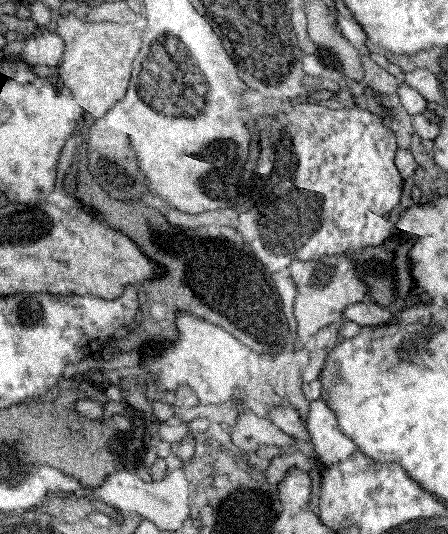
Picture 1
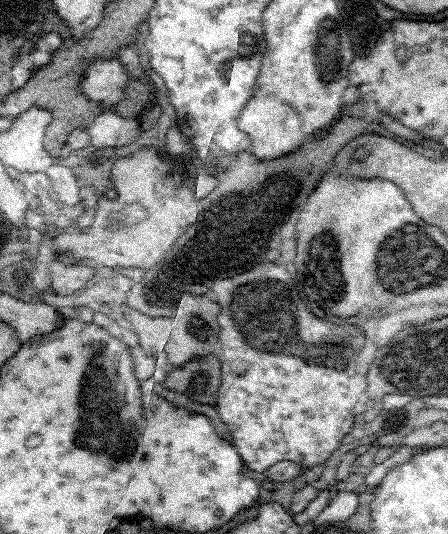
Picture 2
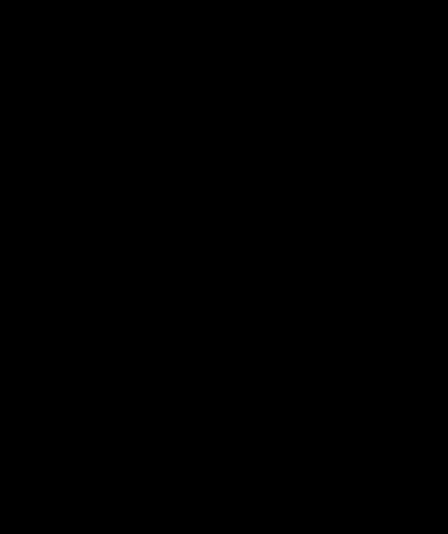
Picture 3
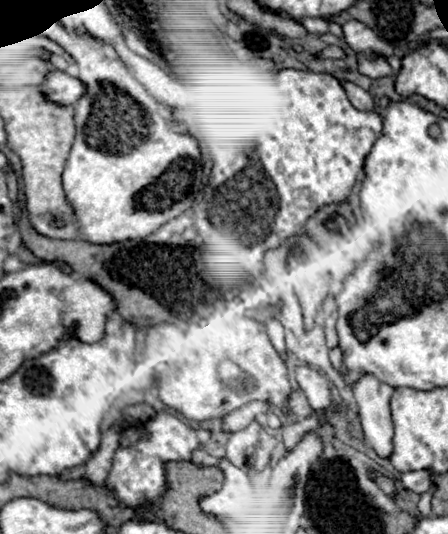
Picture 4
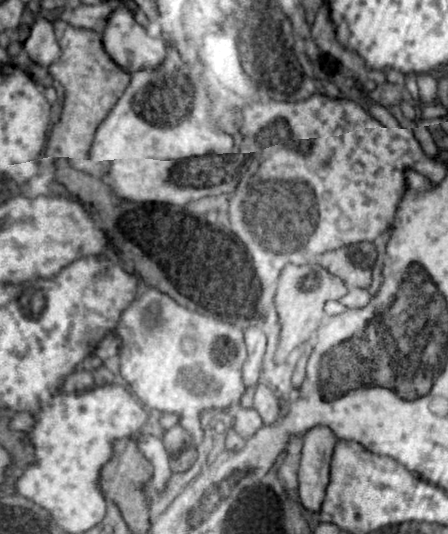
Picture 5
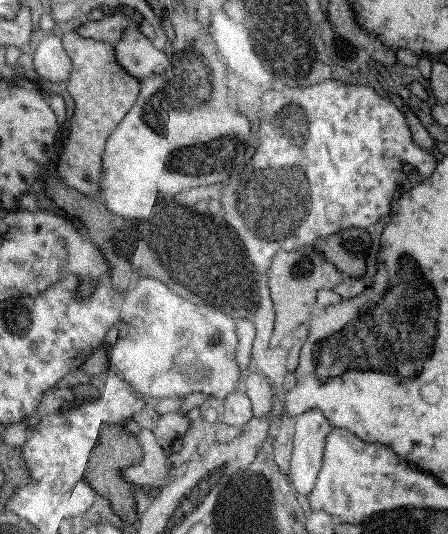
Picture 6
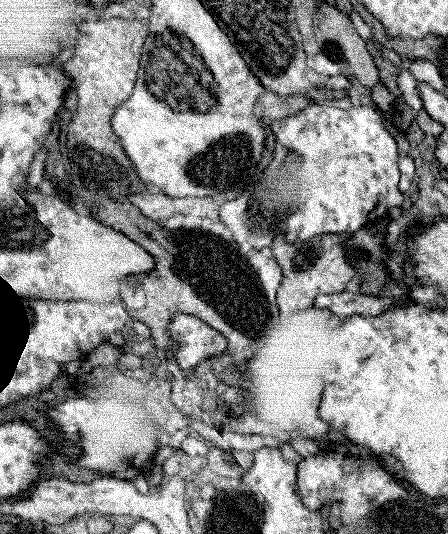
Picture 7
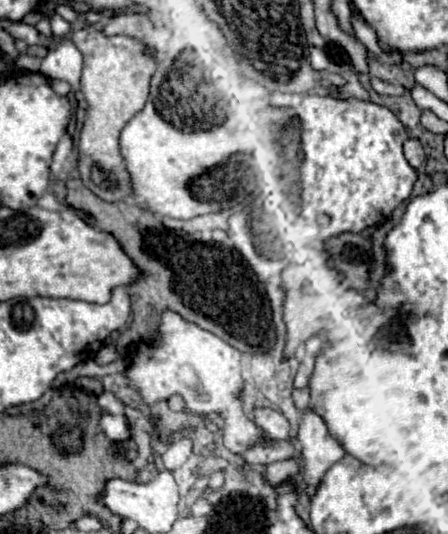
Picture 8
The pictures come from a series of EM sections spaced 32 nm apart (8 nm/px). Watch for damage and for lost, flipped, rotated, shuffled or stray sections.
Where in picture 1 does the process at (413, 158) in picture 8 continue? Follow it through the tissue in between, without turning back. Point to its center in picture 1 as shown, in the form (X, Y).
(405, 161)

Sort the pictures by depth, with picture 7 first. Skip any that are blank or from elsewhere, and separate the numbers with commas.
7, 1, 8, 2, 4, 6, 5

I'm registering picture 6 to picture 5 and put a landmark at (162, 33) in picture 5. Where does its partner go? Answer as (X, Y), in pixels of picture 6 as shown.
(176, 17)

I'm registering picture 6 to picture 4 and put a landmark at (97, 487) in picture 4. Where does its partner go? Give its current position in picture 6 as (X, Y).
(17, 445)

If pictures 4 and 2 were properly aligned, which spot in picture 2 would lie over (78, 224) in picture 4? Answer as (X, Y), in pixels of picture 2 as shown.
(347, 168)

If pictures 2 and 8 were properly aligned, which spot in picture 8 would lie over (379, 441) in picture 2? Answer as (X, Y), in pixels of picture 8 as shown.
(360, 63)

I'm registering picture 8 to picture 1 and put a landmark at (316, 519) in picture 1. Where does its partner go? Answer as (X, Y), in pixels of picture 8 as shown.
(307, 525)

